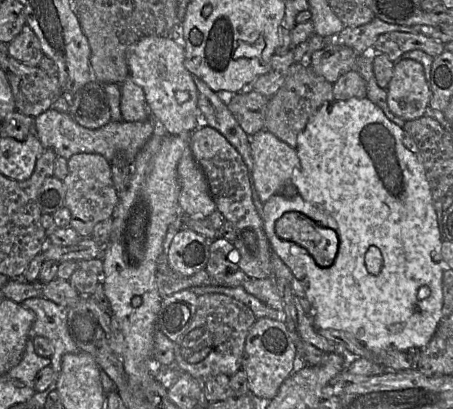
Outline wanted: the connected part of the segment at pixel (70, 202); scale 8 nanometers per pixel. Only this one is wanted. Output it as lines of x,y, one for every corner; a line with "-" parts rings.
77,153
67,160
68,174
65,185
65,206
71,213
70,227
81,238
90,238
94,227
100,222
112,219
114,210
120,199
114,187
110,163
95,153

